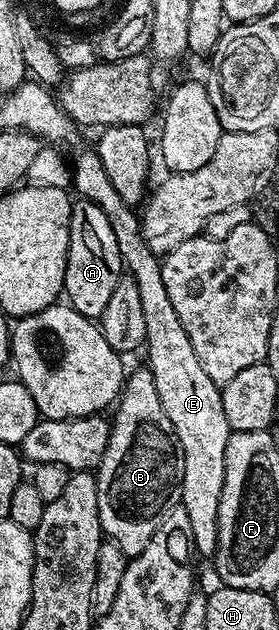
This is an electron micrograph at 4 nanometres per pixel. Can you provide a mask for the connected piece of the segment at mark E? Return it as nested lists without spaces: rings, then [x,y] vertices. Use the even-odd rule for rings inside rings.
[[[92,147],[72,157],[71,184],[74,189],[77,187],[76,195],[80,199],[95,202],[95,206],[107,214],[115,242],[119,242],[122,265],[139,286],[143,323],[147,326],[143,345],[144,351],[149,351],[147,366],[155,378],[159,402],[163,402],[163,410],[167,410],[167,418],[171,418],[171,426],[175,426],[175,434],[183,450],[180,507],[185,508],[185,520],[189,523],[194,550],[205,558],[212,558],[219,542],[219,498],[223,494],[223,466],[227,462],[227,442],[231,431],[227,414],[223,414],[221,388],[207,378],[207,370],[203,370],[195,355],[195,346],[191,346],[191,338],[187,338],[187,330],[183,330],[183,322],[179,314],[175,314],[175,306],[171,306],[167,286],[163,286],[161,260],[143,238],[140,215],[131,205],[123,202],[123,198],[119,198],[115,186],[111,186],[111,181],[107,179],[107,170],[103,170],[103,162],[99,162]]]

